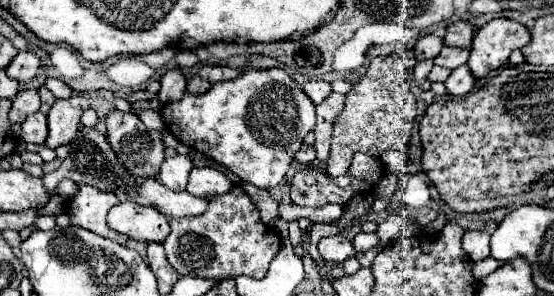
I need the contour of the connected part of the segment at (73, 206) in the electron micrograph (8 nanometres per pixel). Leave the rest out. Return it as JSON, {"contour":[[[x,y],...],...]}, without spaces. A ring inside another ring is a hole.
{"contour":[[[80,184],[74,198],[68,200],[66,214],[70,216],[70,224],[82,226],[96,234],[104,234],[102,226],[106,222],[106,212],[116,204],[118,200],[110,200],[110,192]]]}

